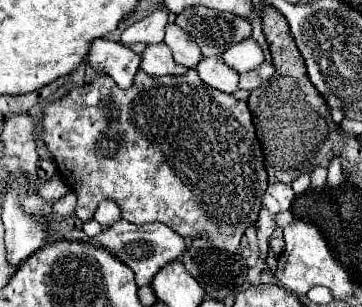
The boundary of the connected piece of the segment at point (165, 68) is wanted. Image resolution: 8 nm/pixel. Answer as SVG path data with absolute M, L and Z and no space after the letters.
M164 43L146 47L146 51L140 55L140 59L142 59L140 67L142 67L148 75L152 75L152 77L182 75L182 73L188 71L186 67L178 65L178 63L172 59L172 53L170 53L170 49L168 49Z

